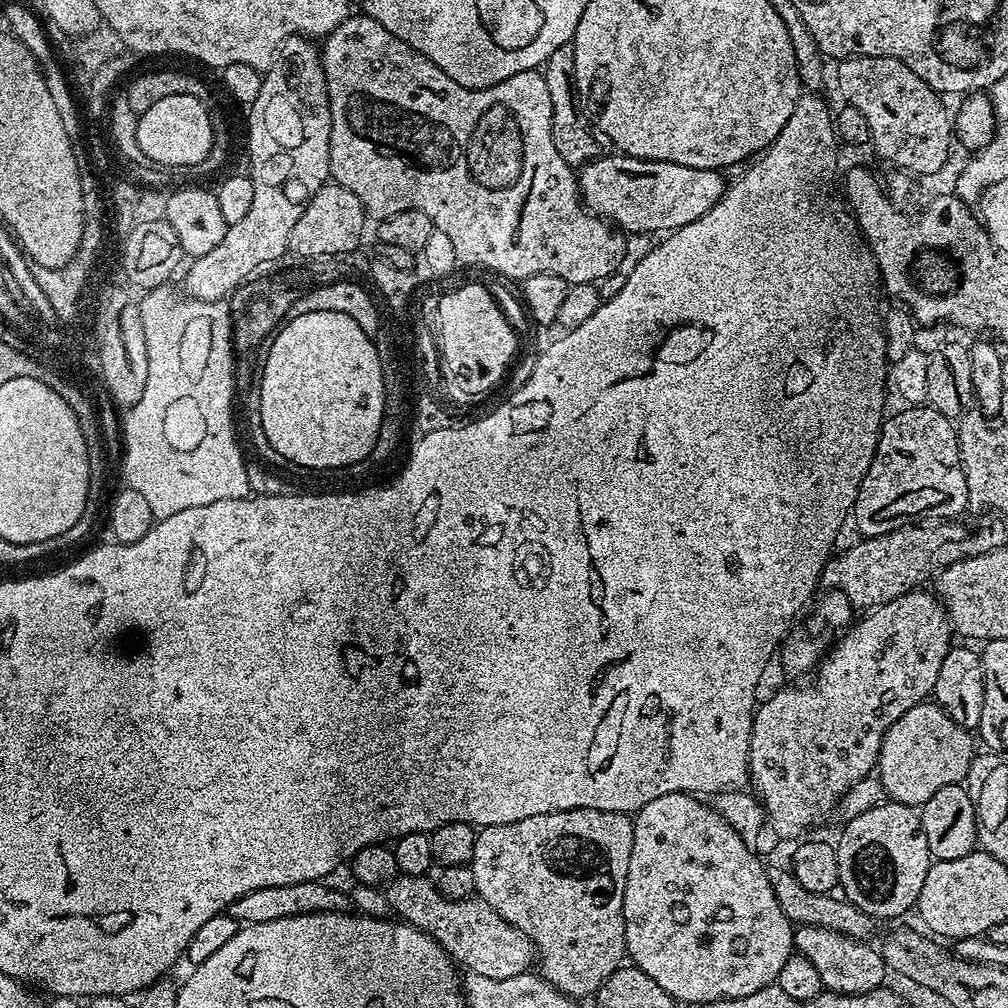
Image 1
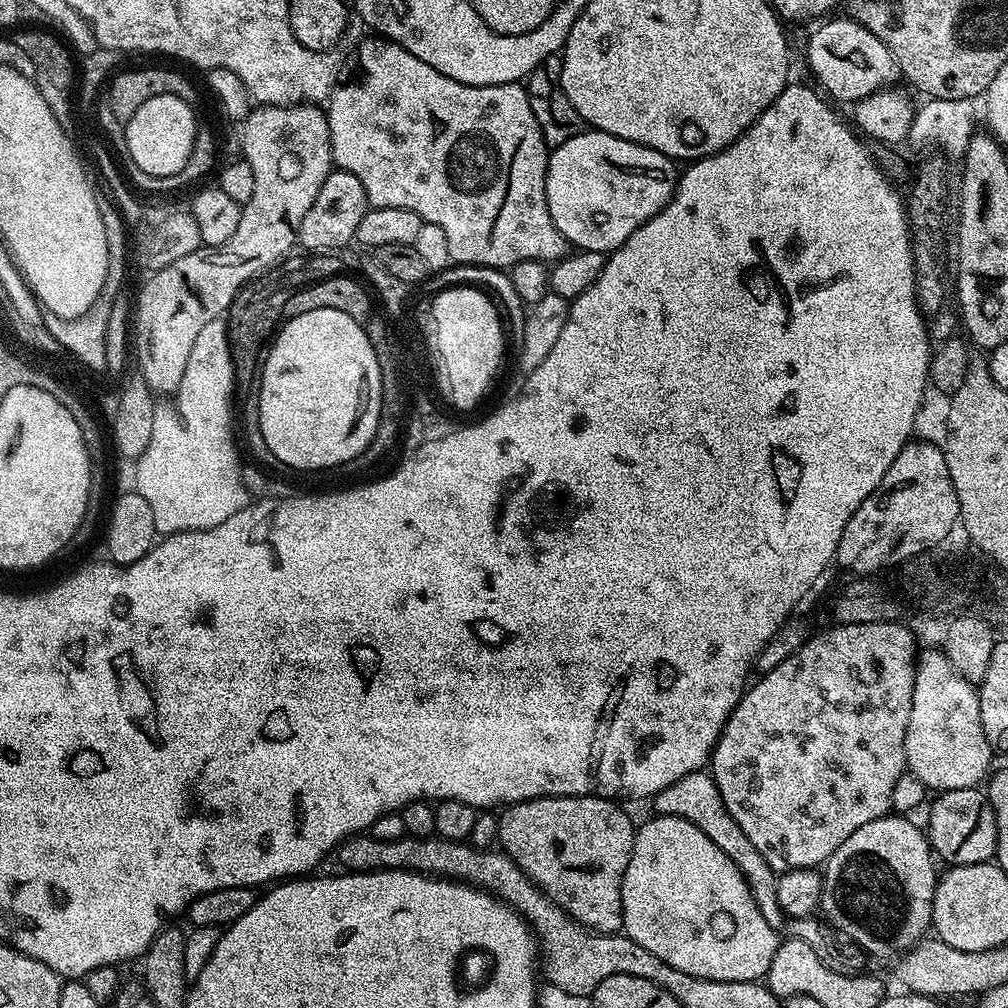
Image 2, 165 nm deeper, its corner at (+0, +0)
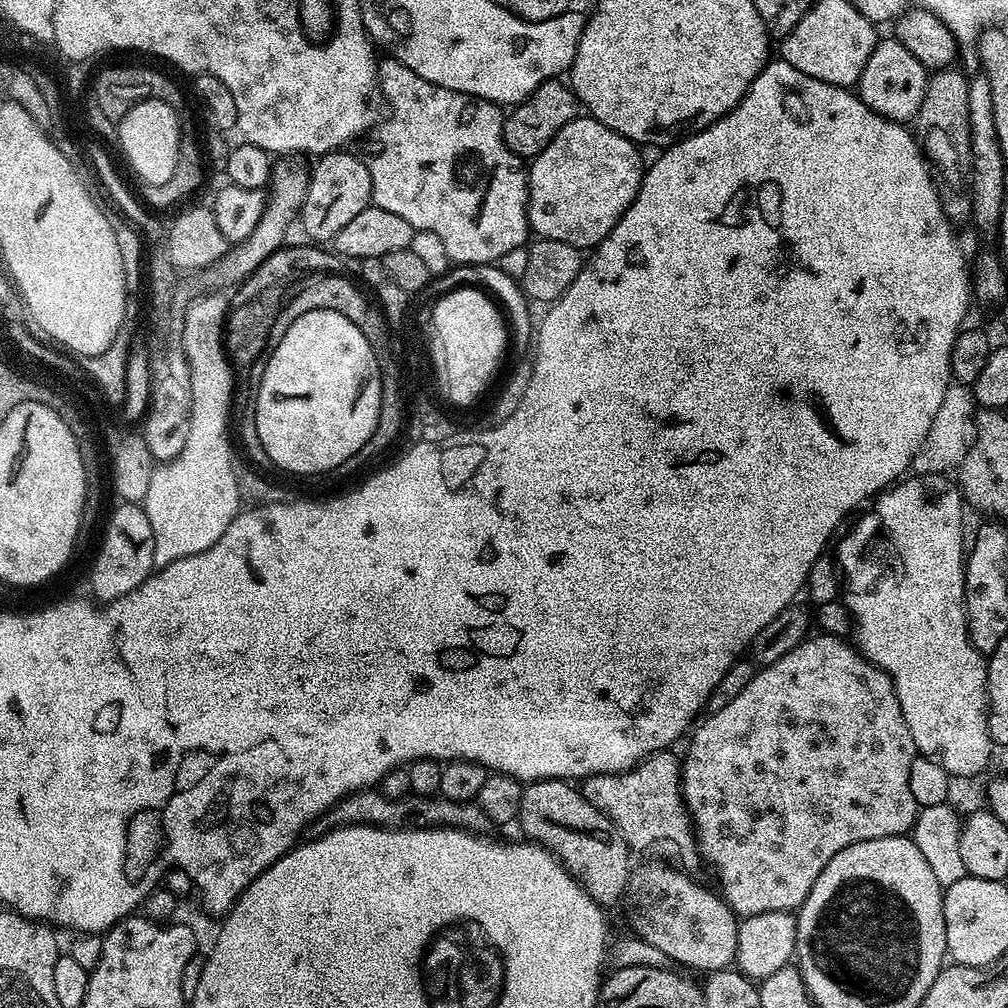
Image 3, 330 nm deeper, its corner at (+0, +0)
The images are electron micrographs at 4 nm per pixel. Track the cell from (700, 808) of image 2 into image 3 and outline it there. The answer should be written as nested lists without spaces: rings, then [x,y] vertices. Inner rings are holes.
[[[672,750],[656,752],[628,772],[587,776],[582,781],[582,791],[590,806],[610,818],[633,853],[653,852],[656,855],[653,857],[692,870],[698,861],[698,845],[694,839],[692,818],[684,805],[682,760],[674,753]]]

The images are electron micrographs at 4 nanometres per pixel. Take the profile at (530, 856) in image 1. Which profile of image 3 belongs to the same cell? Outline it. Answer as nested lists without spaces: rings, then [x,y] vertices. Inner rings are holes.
[[[537,780],[529,783],[521,794],[521,806],[518,825],[525,832],[527,839],[533,844],[540,844],[547,852],[553,852],[569,874],[580,883],[601,906],[616,904],[625,899],[628,891],[628,843],[618,834],[618,830],[610,822],[610,818],[602,815],[597,808],[590,806],[579,787],[566,780]]]

